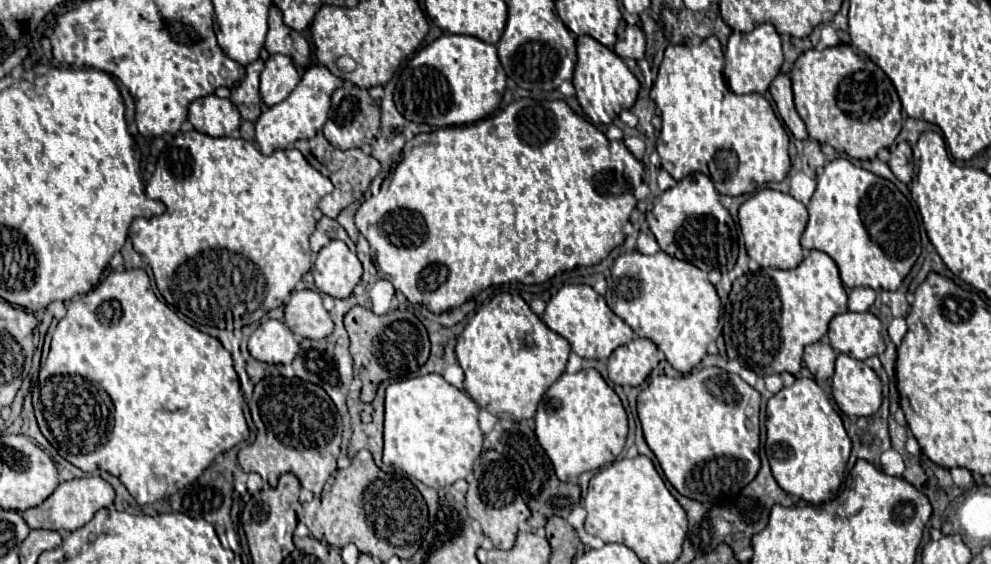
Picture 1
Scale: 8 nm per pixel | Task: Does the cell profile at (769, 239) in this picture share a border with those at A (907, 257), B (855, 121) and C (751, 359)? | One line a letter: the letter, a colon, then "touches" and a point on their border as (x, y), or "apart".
A: touches (804, 228)
B: apart
C: touches (789, 268)

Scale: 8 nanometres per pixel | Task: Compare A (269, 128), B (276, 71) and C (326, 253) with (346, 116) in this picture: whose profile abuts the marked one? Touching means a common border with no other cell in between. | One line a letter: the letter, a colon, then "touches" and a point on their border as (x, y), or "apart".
A: touches (330, 105)
B: apart
C: apart

